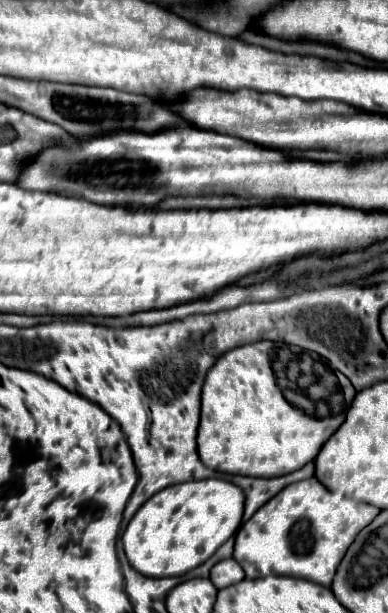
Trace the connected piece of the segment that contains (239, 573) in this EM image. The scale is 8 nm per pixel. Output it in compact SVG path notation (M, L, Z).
M233 558L221 560L211 568L211 582L215 584L215 588L225 588L231 584L237 584L243 578L245 578L245 572Z

